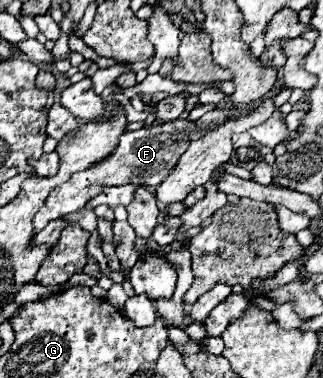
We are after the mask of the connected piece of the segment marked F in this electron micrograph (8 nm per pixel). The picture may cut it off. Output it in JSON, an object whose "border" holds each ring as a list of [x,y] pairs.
{"border":[[[254,104],[248,106],[230,106],[226,110],[212,110],[208,114],[204,114],[198,122],[190,122],[186,118],[178,118],[172,122],[166,122],[162,126],[154,126],[154,128],[140,128],[136,132],[124,132],[120,136],[120,142],[116,146],[116,150],[112,152],[112,156],[108,156],[108,160],[102,160],[100,164],[94,164],[92,168],[86,168],[84,172],[76,172],[76,176],[72,176],[70,180],[66,180],[64,184],[60,184],[58,188],[54,188],[48,196],[48,200],[44,202],[44,206],[36,212],[36,216],[32,218],[34,224],[34,234],[38,234],[50,220],[62,218],[64,214],[70,212],[78,212],[84,208],[84,204],[98,196],[106,186],[122,186],[122,184],[136,184],[136,186],[148,186],[154,188],[158,186],[178,164],[180,156],[186,152],[192,136],[200,138],[208,128],[214,128],[216,124],[228,120],[228,118],[238,118],[246,112],[252,112]]]}

